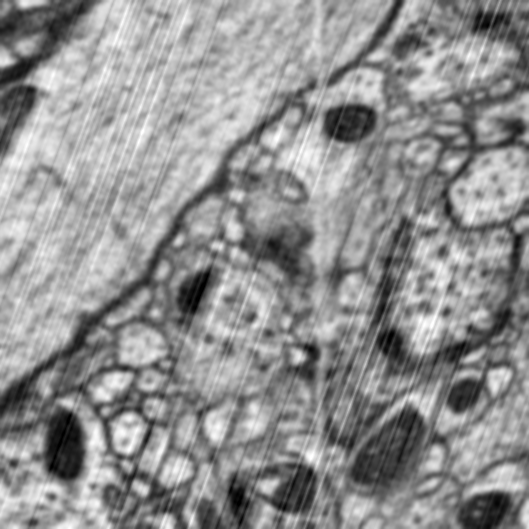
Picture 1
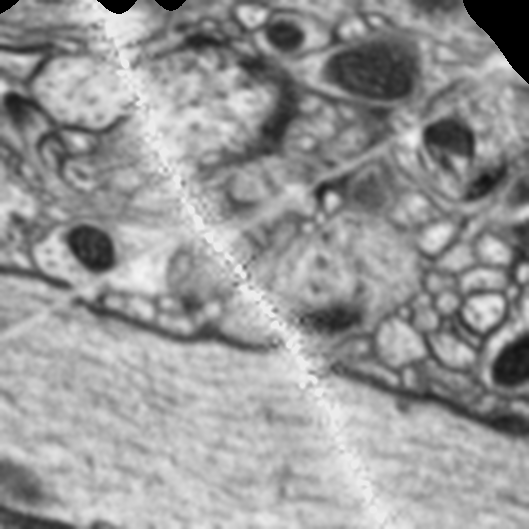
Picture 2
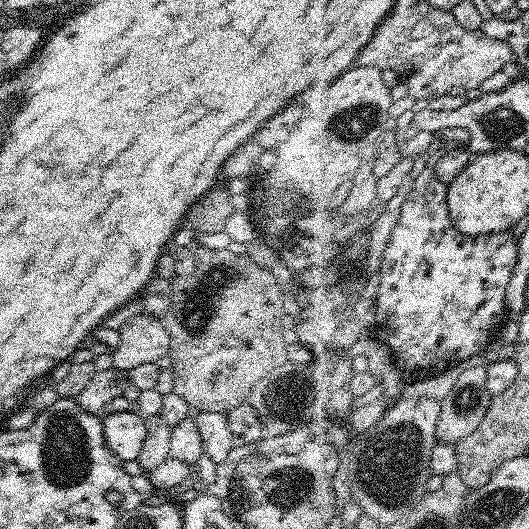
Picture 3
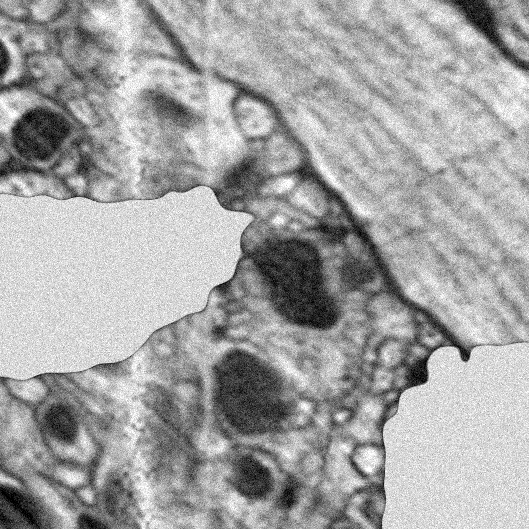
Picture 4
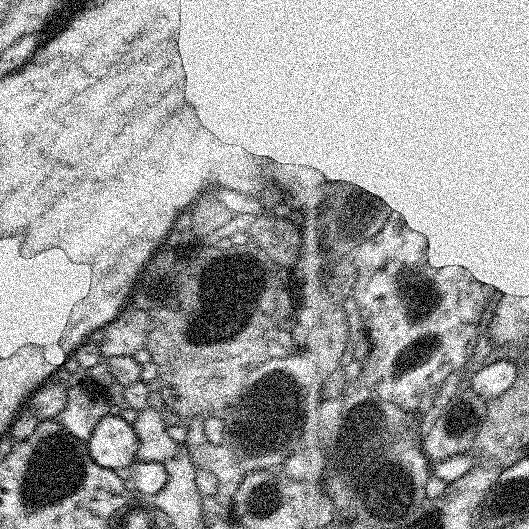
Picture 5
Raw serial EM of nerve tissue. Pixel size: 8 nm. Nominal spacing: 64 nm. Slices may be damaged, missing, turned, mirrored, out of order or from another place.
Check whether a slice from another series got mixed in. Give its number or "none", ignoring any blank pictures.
none

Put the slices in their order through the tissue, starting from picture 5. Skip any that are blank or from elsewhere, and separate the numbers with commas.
5, 4, 3, 2, 1

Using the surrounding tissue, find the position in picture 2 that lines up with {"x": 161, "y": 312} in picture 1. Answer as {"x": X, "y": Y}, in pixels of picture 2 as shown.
{"x": 361, "y": 341}

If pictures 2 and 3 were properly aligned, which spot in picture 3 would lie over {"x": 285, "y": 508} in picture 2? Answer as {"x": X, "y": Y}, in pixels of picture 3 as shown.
{"x": 29, "y": 162}

